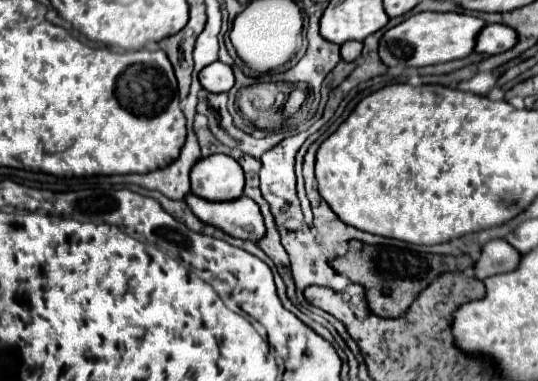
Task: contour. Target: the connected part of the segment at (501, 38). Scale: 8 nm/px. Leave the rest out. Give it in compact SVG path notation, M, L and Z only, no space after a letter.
M484 25L476 37L474 51L496 55L508 51L512 45L516 45L516 33L512 33L512 29L506 25Z

